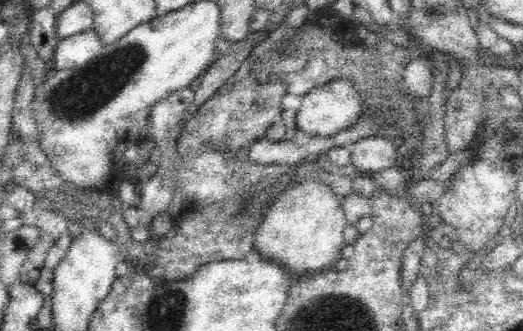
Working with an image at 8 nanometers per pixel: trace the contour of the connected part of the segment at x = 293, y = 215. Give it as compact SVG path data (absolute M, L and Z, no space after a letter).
M308 178L286 188L270 206L255 232L256 252L298 276L312 275L334 267L346 246L343 232L347 222L341 200L328 186L315 178Z

